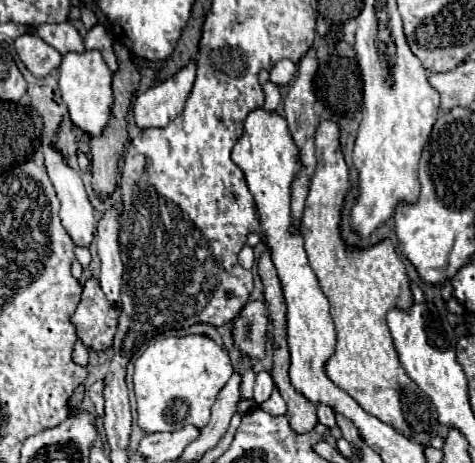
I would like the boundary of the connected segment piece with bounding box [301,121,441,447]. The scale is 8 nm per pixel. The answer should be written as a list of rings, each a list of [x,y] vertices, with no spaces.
[[[333,121],[319,123],[315,147],[317,169],[311,177],[305,213],[301,219],[301,233],[309,265],[329,299],[329,311],[337,333],[335,355],[327,361],[325,371],[329,379],[349,393],[367,413],[393,425],[411,441],[427,447],[429,441],[439,435],[441,425],[437,421],[437,411],[427,395],[411,383],[403,371],[385,319],[391,307],[407,309],[413,303],[405,265],[399,261],[389,239],[363,251],[345,247],[339,235],[339,219],[351,183],[339,145],[339,127]]]

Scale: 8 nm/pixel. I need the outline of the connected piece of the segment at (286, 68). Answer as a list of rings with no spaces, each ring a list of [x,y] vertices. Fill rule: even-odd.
[[[281,59],[281,61],[271,69],[271,81],[273,81],[275,85],[287,85],[287,83],[293,79],[295,71],[297,71],[297,67],[295,67],[293,61]]]

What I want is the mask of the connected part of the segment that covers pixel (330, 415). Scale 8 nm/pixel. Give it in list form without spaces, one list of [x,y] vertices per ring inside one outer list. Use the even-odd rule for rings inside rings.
[[[317,405],[317,417],[319,417],[319,423],[321,423],[321,425],[325,425],[325,427],[329,427],[329,429],[337,427],[335,413],[333,413],[331,407],[327,407],[327,405]]]

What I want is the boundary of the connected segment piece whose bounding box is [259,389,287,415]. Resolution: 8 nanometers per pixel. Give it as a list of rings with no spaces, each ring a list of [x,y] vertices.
[[[273,389],[271,397],[269,397],[267,401],[263,401],[259,407],[261,407],[263,411],[267,411],[269,415],[285,415],[285,413],[287,413],[287,405],[285,405],[285,401],[283,401],[283,397],[279,395],[277,389]]]

